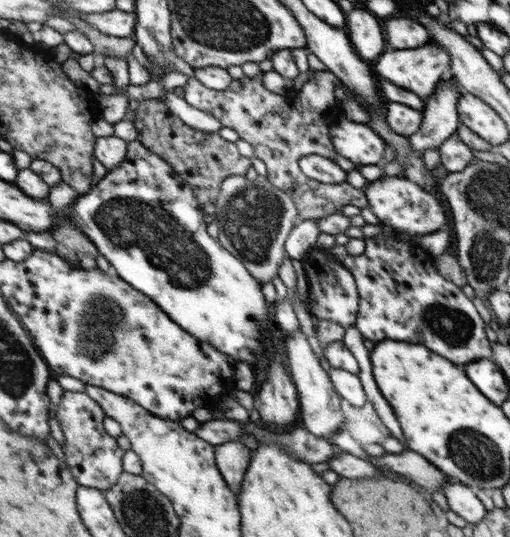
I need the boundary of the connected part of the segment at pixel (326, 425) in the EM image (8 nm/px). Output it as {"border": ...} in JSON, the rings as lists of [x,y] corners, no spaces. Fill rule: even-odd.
{"border":[[[298,325],[295,332],[286,334],[285,341],[288,342],[289,369],[292,370],[293,382],[296,382],[299,391],[301,410],[304,411],[300,425],[309,430],[311,434],[327,439],[333,436],[343,424],[343,413],[340,408],[343,398],[336,392],[328,371],[321,366],[320,359],[313,353],[301,326]]]}

